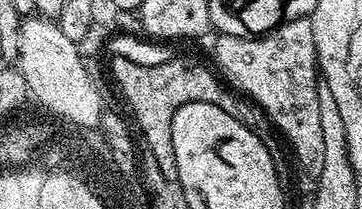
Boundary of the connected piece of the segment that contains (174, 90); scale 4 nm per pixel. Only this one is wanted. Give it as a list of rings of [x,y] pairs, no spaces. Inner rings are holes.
[[[114,57],[110,62],[111,75],[119,82],[119,87],[123,90],[123,99],[131,106],[131,111],[139,122],[139,131],[147,141],[145,150],[154,152],[155,160],[160,164],[161,174],[169,181],[169,185],[173,187],[179,185],[171,132],[173,117],[177,109],[181,109],[181,105],[208,103],[217,105],[217,109],[225,109],[229,117],[237,117],[241,125],[245,125],[255,133],[261,145],[269,149],[269,157],[273,157],[273,169],[277,169],[279,186],[284,189],[290,188],[292,164],[271,120],[264,115],[262,107],[252,105],[240,98],[238,94],[228,90],[214,70],[211,72],[209,68],[202,67],[199,63],[190,63],[189,60],[179,59],[179,57],[172,57],[169,61],[165,61],[165,65],[137,65],[134,61],[125,61],[125,57]],[[287,159],[289,164],[287,164]]]

